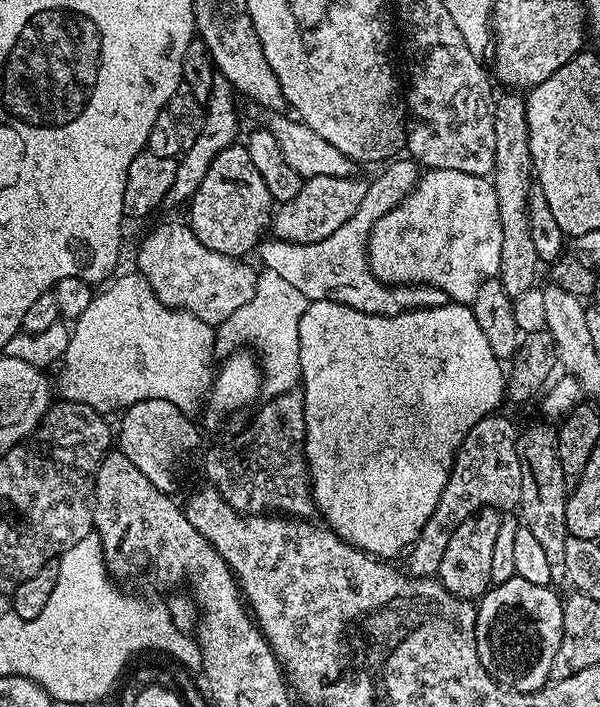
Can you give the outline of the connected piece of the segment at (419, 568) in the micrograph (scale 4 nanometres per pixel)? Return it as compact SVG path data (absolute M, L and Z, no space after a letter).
M501 414L483 416L476 425L468 431L466 438L452 459L452 469L448 475L446 486L438 498L438 506L434 514L420 531L414 545L416 552L415 575L429 576L439 573L442 554L446 550L446 542L450 534L468 516L479 512L481 508L515 509L519 505L519 490L521 489L521 467L516 449L518 428L515 428Z

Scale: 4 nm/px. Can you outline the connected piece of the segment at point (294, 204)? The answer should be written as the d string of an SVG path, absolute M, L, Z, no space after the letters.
M355 175L305 179L298 194L275 209L270 225L271 235L291 244L309 244L330 238L330 234L334 234L334 230L338 230L338 226L349 220L358 206L362 206L362 198L366 198L368 184L358 179Z

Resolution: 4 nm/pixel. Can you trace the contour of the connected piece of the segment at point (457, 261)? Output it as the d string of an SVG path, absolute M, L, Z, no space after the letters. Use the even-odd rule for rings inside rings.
M429 168L423 173L414 195L397 204L378 222L374 222L368 235L368 269L384 284L422 284L437 288L448 295L449 301L471 305L478 294L482 279L480 264L497 263L502 246L502 222L498 212L498 194L489 177L462 174L462 170ZM428 192L432 192L432 208L428 208Z

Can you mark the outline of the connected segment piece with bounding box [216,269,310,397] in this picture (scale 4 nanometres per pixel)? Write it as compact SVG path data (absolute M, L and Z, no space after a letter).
M263 269L257 275L255 290L249 302L234 310L226 321L217 325L216 352L219 357L224 358L233 355L230 353L238 348L252 348L260 360L261 389L269 397L274 397L299 385L298 322L308 309L310 301L286 278L268 269Z

